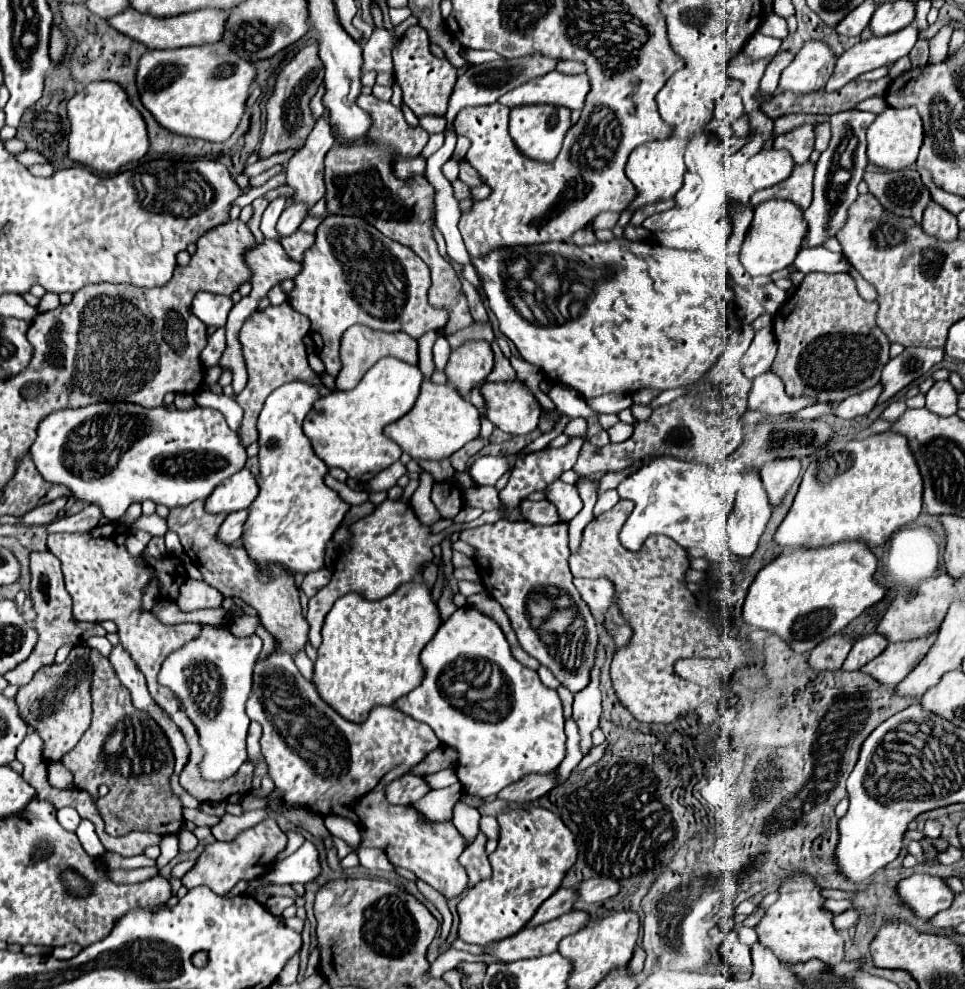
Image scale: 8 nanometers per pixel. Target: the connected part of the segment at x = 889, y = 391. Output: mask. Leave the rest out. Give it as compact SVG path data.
M905 348L903 354L889 360L883 368L883 394L879 402L889 400L911 382L927 376L943 360L943 348Z

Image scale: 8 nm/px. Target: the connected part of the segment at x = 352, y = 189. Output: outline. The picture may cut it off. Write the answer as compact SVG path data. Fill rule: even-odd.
M361 94L357 106L363 108L371 118L371 132L361 140L341 140L341 134L331 128L335 144L325 156L325 200L329 214L359 216L373 224L379 232L397 240L405 246L411 246L413 252L425 260L431 270L431 288L429 302L439 308L449 310L449 322L445 326L445 336L455 334L461 328L473 324L473 318L467 308L467 298L461 292L459 278L455 270L439 256L437 242L433 238L435 226L435 194L437 190L427 180L425 174L413 174L411 180L403 180L395 174L395 158L401 154L405 158L417 158L423 146L429 140L427 130L421 126L409 126L401 108L391 102L383 102L375 96Z

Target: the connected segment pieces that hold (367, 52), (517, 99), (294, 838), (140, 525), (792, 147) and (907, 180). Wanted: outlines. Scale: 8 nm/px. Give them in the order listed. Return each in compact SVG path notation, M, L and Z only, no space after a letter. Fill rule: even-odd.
M405 22L399 26L393 26L393 30L375 28L373 36L363 46L362 74L366 72L389 72L389 74L393 74L393 58L391 58L393 40L395 40L395 36L399 38L405 30L407 30Z
M549 72L535 80L529 80L507 94L501 96L501 104L509 108L533 106L533 104L553 104L571 110L581 110L585 96L589 92L589 78L585 74L567 76L559 72Z
M287 830L285 832L287 834L287 846L285 846L285 850L281 852L276 858L276 862L279 862L279 860L283 859L283 856L289 856L289 854L293 854L301 844L303 844L303 836L297 832L297 830Z
M153 514L153 516L141 516L139 520L136 520L132 526L133 530L145 530L149 534L155 534L155 536L165 536L167 534L167 520L161 518L159 514Z
M803 124L787 134L777 136L773 140L773 148L785 148L795 160L795 164L805 164L813 152L813 140L815 140L811 128L815 128L815 124Z
M917 170L867 174L865 182L869 192L887 212L895 216L909 216L915 220L915 224L921 224L923 212L931 202L931 192L923 184Z

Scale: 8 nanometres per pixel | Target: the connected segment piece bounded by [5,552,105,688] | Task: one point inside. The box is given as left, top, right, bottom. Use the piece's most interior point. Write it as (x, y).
(55, 626)

